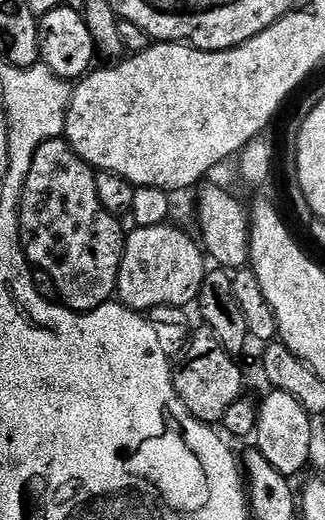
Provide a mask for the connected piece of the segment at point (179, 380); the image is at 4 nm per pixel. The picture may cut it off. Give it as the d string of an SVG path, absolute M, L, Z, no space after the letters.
M196 328L190 345L173 369L175 393L198 421L222 422L225 411L229 411L229 407L233 407L233 403L244 396L243 373L239 370L239 364L236 358L225 351L210 329Z

